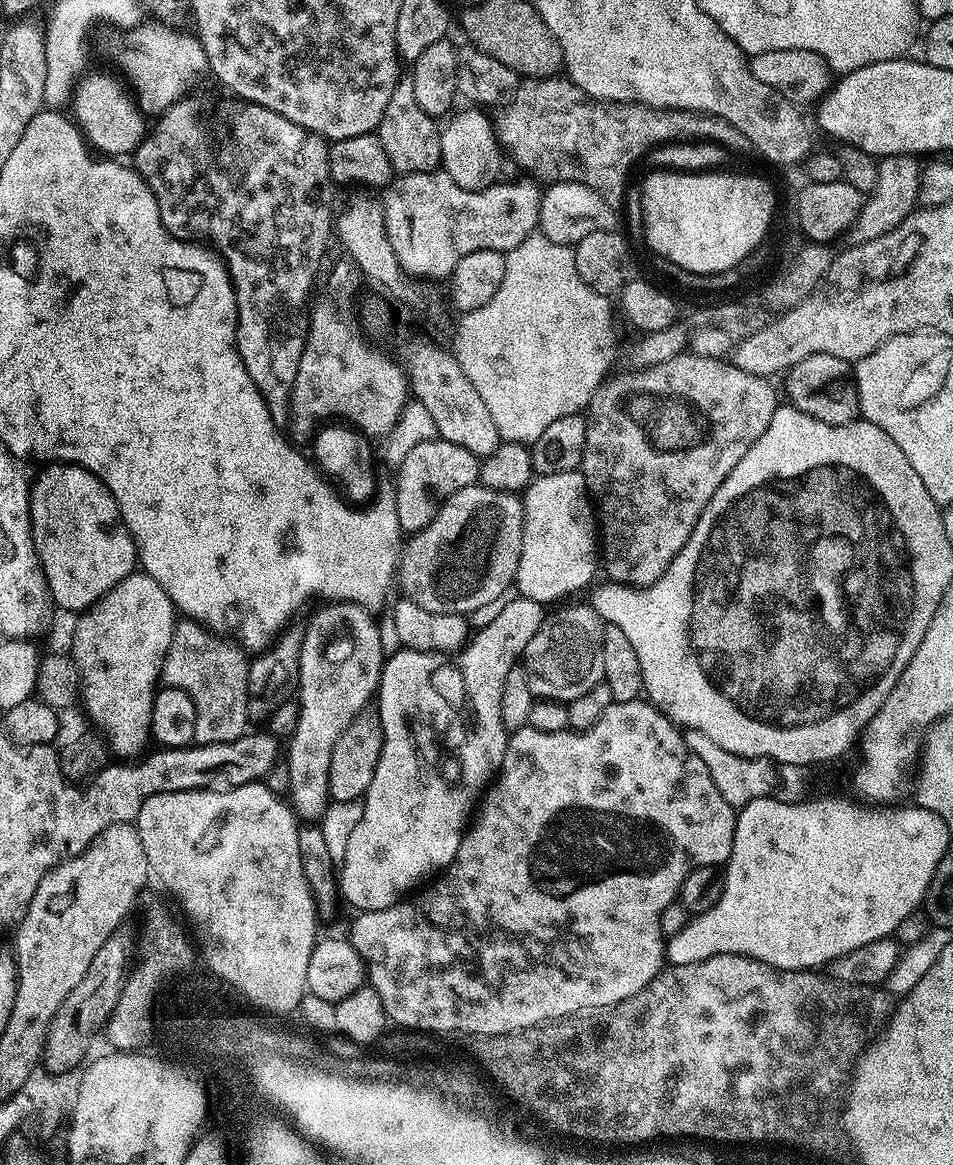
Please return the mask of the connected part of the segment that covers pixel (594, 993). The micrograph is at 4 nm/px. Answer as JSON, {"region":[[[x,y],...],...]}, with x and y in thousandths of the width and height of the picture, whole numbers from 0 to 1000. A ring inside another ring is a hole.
{"region":[[[676,599],[662,601],[661,603],[653,603],[652,604],[642,603],[641,606],[634,610],[632,616],[627,616],[627,620],[623,620],[621,625],[593,627],[591,628],[570,628],[563,625],[551,623],[538,627],[533,633],[531,647],[529,648],[529,653],[525,658],[524,665],[522,665],[518,672],[509,679],[506,686],[503,688],[502,696],[498,698],[494,706],[492,706],[487,718],[485,719],[485,723],[481,726],[481,733],[474,738],[474,741],[452,756],[454,759],[451,760],[446,766],[438,765],[435,767],[429,768],[427,771],[421,773],[419,776],[409,778],[405,781],[378,783],[377,785],[375,785],[375,790],[369,793],[369,801],[367,801],[369,811],[371,812],[371,815],[376,815],[376,819],[382,823],[385,844],[395,851],[397,857],[401,857],[404,873],[406,873],[410,878],[412,876],[413,878],[411,879],[419,881],[421,883],[437,883],[440,886],[454,888],[462,888],[462,886],[488,886],[491,891],[522,889],[523,888],[538,886],[545,882],[555,882],[561,879],[571,879],[574,876],[584,876],[586,874],[597,872],[603,869],[610,869],[616,865],[631,865],[632,864],[647,862],[657,857],[661,857],[665,853],[669,853],[669,850],[677,848],[699,827],[699,803],[696,798],[696,783],[701,778],[711,773],[715,761],[717,761],[720,757],[720,754],[729,745],[745,743],[746,742],[752,743],[763,742],[766,733],[768,732],[772,716],[773,694],[760,684],[759,680],[756,679],[756,676],[752,675],[751,669],[747,667],[747,660],[744,653],[738,652],[738,651],[730,646],[729,641],[727,641],[723,636],[722,639],[718,636],[717,630],[719,631],[710,622],[706,621],[705,619],[693,610],[689,605]]]}

